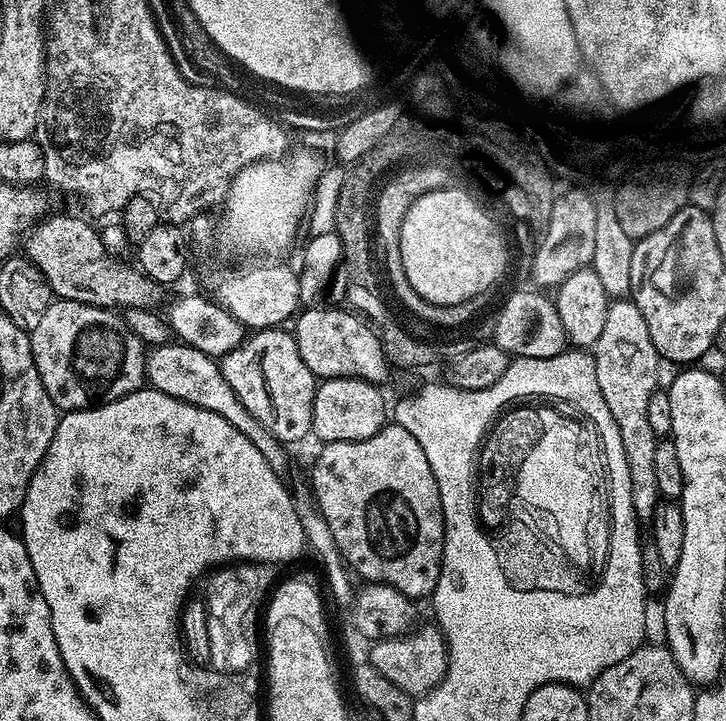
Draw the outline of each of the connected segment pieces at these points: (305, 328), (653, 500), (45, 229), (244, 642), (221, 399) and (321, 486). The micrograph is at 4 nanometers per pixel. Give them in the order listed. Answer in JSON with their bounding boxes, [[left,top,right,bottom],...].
[[294,306,390,386],[594,299,662,526],[26,216,165,310],[204,562,276,674],[146,342,289,474],[312,422,444,598]]

